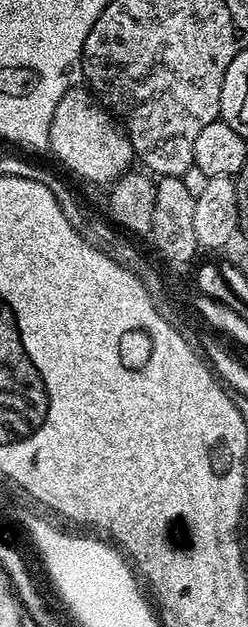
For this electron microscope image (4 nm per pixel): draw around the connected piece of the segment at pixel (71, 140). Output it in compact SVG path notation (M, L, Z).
M80 86L70 89L62 102L58 102L48 143L51 155L56 155L74 175L92 184L111 185L119 181L127 173L124 171L134 164L132 144L127 135L118 127L117 121L97 103L93 93Z

